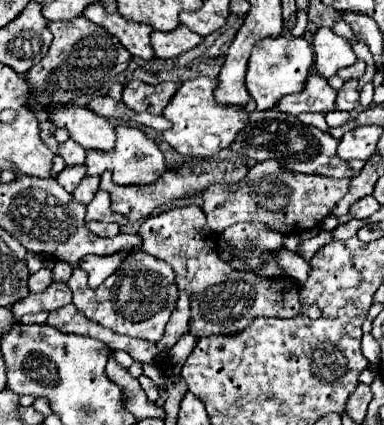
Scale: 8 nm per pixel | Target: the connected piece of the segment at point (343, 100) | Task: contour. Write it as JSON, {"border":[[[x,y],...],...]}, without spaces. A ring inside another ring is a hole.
{"border":[[[347,80],[337,96],[337,110],[355,110],[359,104],[359,84],[357,80]]]}

